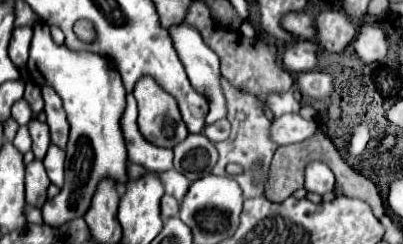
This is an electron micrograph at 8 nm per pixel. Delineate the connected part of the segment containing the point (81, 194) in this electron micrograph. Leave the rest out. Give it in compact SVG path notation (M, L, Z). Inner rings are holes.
M38 22L32 30L34 38L26 64L28 74L38 86L52 86L56 90L56 94L62 98L70 124L64 162L64 186L54 198L46 202L46 206L42 206L44 222L52 228L58 228L88 212L90 200L100 180L112 178L120 186L126 186L128 150L120 126L126 106L126 92L122 88L118 72L102 56L90 52L72 52L64 44L58 46L50 36L48 24Z

